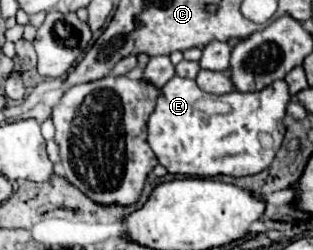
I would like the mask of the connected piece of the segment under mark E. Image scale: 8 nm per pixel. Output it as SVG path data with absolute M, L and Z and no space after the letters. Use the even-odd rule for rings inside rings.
M172 77L158 95L158 101L154 105L154 111L148 119L148 143L158 159L160 165L168 169L172 175L184 175L184 177L216 177L216 175L230 175L230 177L244 177L244 175L256 175L264 171L276 157L286 127L284 127L284 115L286 105L290 101L288 85L284 81L274 81L262 91L256 93L224 93L224 95L212 95L198 89L194 79L182 79ZM212 101L224 101L230 105L228 113L212 113L214 103Z

